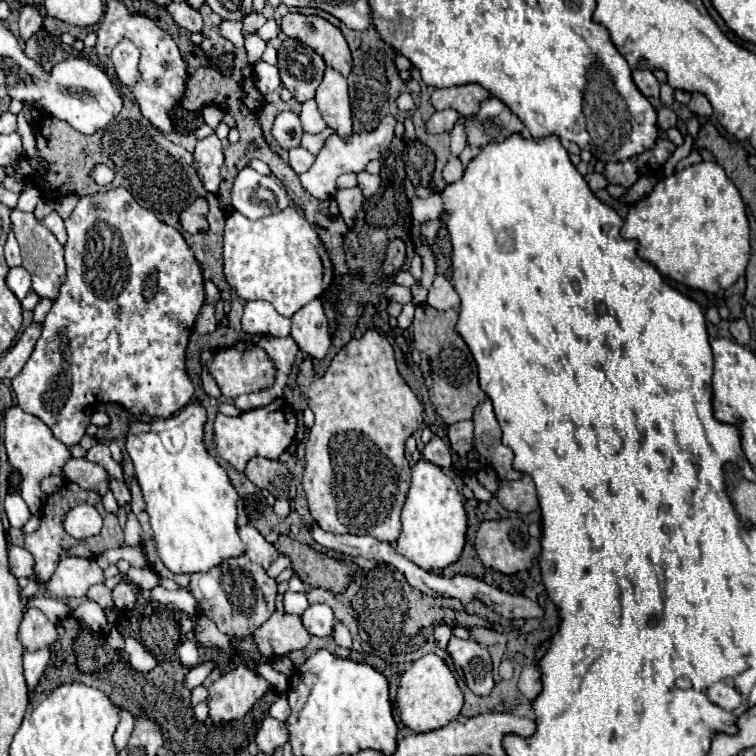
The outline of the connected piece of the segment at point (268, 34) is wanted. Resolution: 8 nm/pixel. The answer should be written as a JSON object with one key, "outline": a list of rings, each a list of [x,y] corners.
{"outline":[[[269,18],[256,33],[265,40],[275,40],[277,34],[279,34],[279,26],[277,26],[277,22],[273,18]]]}

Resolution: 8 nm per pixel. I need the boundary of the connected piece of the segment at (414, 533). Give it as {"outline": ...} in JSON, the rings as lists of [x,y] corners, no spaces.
{"outline":[[[419,460],[411,470],[411,488],[401,512],[403,530],[395,542],[395,550],[423,570],[447,568],[449,564],[459,560],[465,546],[467,516],[463,498],[455,482],[447,474],[443,474],[439,466],[427,460]]]}

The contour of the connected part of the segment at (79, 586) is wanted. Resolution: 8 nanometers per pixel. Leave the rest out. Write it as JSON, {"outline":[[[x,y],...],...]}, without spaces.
{"outline":[[[67,556],[59,562],[51,580],[43,584],[43,590],[59,600],[77,600],[99,582],[105,582],[105,576],[95,560]]]}

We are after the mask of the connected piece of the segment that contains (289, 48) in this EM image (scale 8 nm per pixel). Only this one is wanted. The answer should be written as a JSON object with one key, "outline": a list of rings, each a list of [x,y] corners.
{"outline":[[[285,38],[277,52],[277,68],[283,86],[293,94],[293,100],[311,100],[323,80],[323,58],[297,38]]]}

